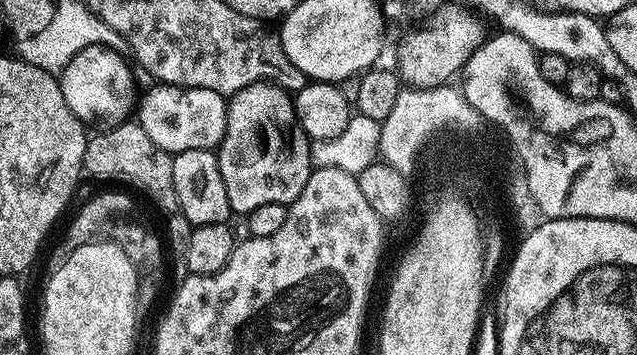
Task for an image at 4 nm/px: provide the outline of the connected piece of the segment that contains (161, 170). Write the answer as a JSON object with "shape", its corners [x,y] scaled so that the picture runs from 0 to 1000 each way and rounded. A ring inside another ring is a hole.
{"shape":[[[198,338],[160,366],[165,366],[160,377],[148,389],[144,380],[135,397],[132,487],[165,513],[159,518],[188,518],[192,527],[204,524],[196,527],[204,538],[217,535],[224,555],[235,558],[259,608],[279,600],[275,496],[268,485],[272,437],[250,417],[250,406],[243,406],[243,394],[224,372],[220,341]]]}

